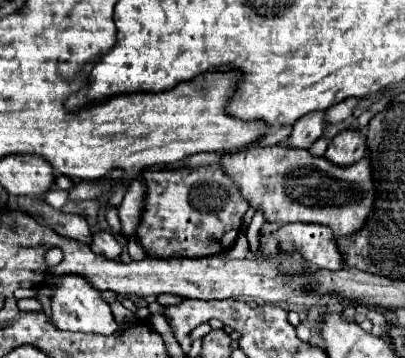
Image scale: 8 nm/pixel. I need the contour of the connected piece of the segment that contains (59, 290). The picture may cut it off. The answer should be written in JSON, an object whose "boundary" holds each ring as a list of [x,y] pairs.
{"boundary":[[[50,275],[48,285],[50,289],[50,303],[52,303],[52,323],[58,329],[66,331],[86,331],[86,333],[100,333],[110,335],[118,329],[118,323],[110,311],[110,305],[100,297],[100,291],[94,289],[82,275]]]}

